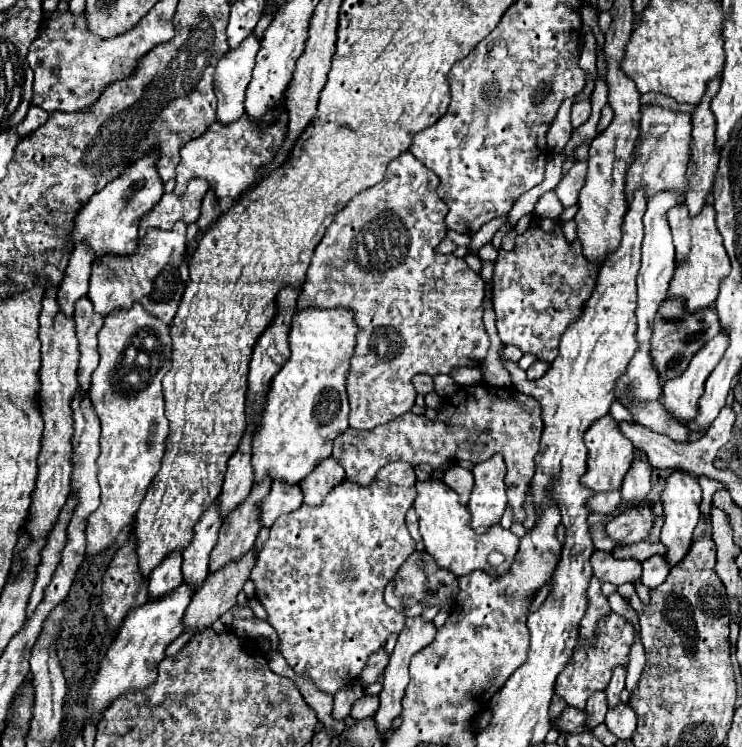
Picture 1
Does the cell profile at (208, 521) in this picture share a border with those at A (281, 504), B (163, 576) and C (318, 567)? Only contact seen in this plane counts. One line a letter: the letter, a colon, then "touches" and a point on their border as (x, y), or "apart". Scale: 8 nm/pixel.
A: apart
B: touches (181, 566)
C: apart

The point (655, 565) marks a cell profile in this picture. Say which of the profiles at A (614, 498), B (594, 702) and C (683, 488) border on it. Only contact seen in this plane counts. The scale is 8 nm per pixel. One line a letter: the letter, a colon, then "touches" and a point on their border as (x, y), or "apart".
A: apart
B: apart
C: touches (667, 560)

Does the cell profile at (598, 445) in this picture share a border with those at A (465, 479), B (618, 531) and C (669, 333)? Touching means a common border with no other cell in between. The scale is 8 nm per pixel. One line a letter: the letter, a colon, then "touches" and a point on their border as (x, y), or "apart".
A: apart
B: apart
C: apart

